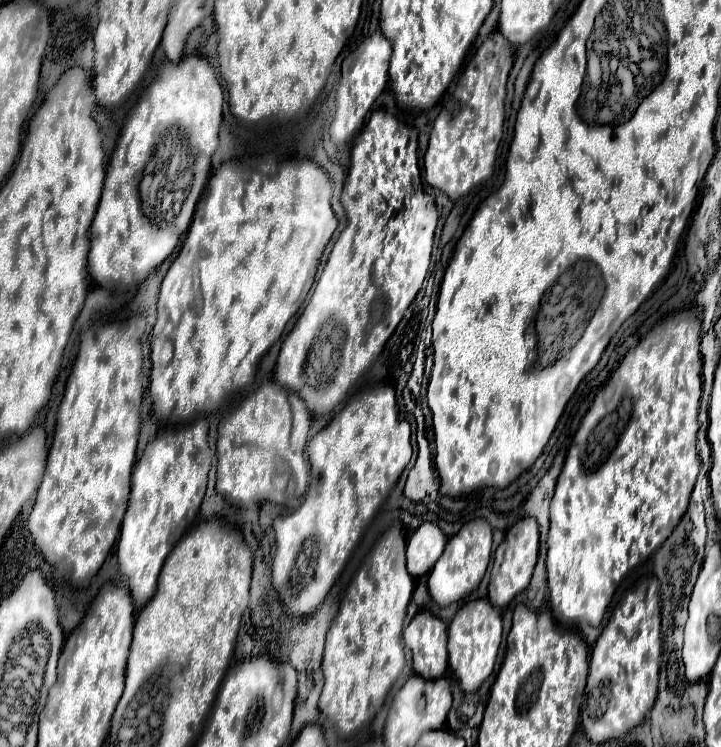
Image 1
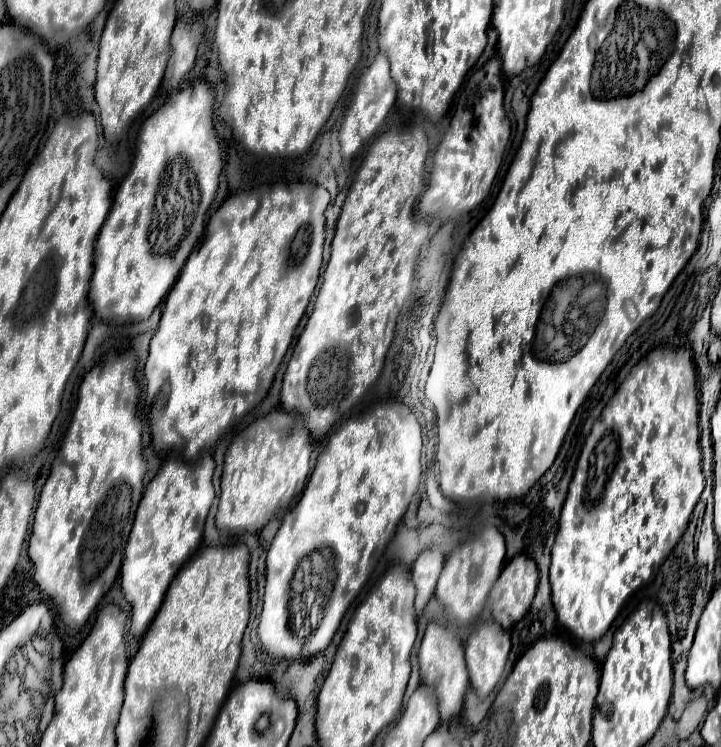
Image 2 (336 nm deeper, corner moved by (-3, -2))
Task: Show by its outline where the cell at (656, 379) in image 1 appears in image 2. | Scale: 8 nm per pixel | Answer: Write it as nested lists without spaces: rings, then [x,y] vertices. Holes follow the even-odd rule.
[[[654,349],[650,351],[632,371],[630,375],[624,379],[624,383],[618,387],[618,391],[614,393],[614,397],[608,401],[608,405],[604,407],[600,419],[594,423],[574,477],[572,477],[572,485],[568,491],[568,497],[564,501],[562,507],[562,515],[560,515],[560,527],[558,527],[558,535],[556,535],[556,543],[552,547],[552,565],[550,565],[550,587],[552,587],[552,603],[554,603],[554,611],[558,615],[558,621],[580,641],[596,641],[600,639],[612,625],[612,621],[616,619],[620,607],[624,605],[624,601],[628,599],[628,595],[632,591],[636,591],[642,583],[646,583],[654,571],[662,565],[662,561],[670,555],[670,551],[676,547],[676,543],[680,541],[682,533],[688,527],[690,515],[694,511],[694,505],[698,503],[702,489],[704,489],[704,475],[702,475],[702,451],[698,445],[700,439],[700,431],[698,431],[698,397],[696,397],[698,389],[696,389],[696,371],[694,371],[694,363],[692,357],[686,349]]]

